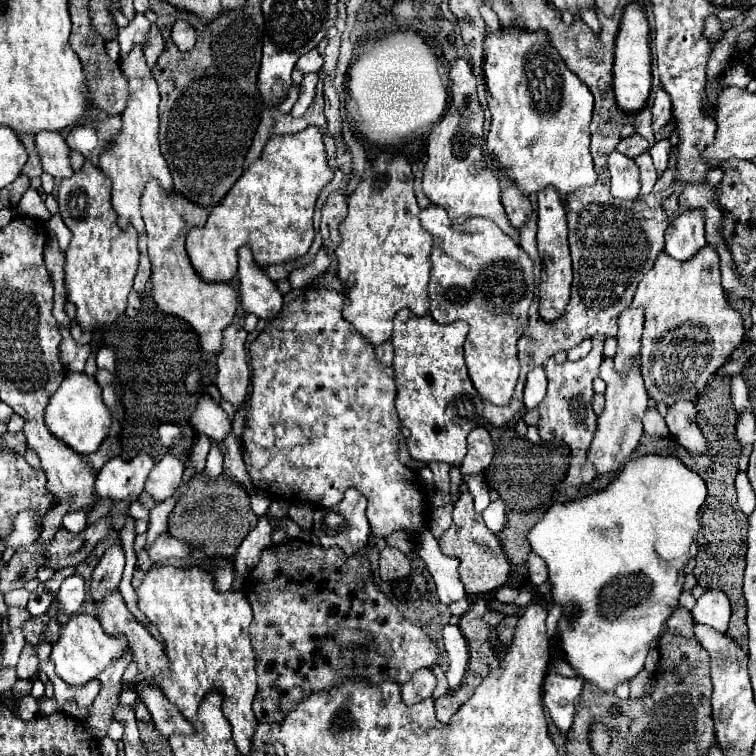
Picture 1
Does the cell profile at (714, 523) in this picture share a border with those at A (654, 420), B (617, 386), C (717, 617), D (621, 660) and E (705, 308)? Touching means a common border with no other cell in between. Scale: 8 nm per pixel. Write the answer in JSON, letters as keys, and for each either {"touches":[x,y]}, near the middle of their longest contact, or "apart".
{"A":{"touches":[654,436]},"B":{"touches":[638,443]},"C":{"touches":[721,591]},"D":{"touches":[689,469]},"E":{"touches":[705,388]}}

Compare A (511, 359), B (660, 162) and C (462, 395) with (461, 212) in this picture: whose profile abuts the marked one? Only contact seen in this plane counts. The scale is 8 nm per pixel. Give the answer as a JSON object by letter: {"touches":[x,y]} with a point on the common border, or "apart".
{"A":{"touches":[475,216]},"B":"apart","C":"apart"}

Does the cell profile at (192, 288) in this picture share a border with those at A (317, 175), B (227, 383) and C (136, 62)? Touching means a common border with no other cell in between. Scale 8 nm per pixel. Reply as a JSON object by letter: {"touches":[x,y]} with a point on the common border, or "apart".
{"A":{"touches":[189,258]},"B":{"touches":[222,337]},"C":{"touches":[141,198]}}

